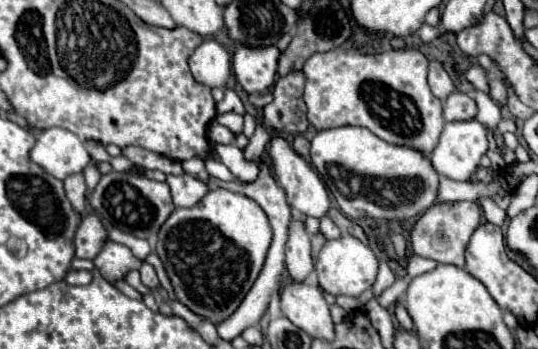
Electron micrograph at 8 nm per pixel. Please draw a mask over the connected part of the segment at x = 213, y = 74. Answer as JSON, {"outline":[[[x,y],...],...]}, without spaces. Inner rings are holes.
{"outline":[[[205,38],[189,58],[189,68],[197,82],[213,88],[223,88],[231,74],[229,52],[213,38]]]}

